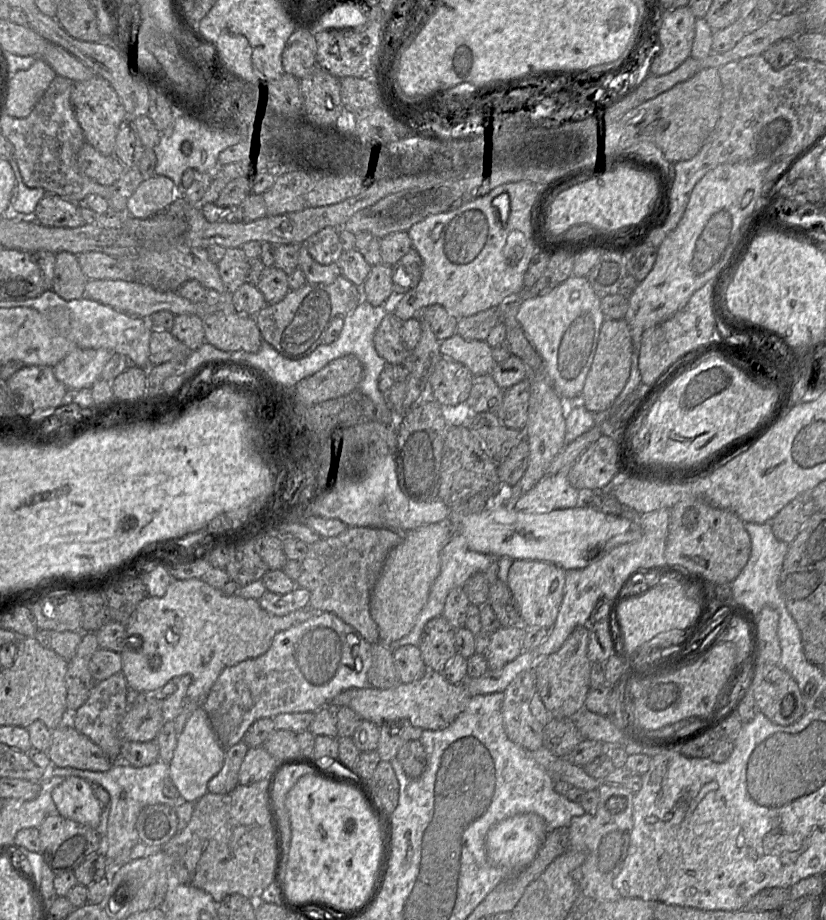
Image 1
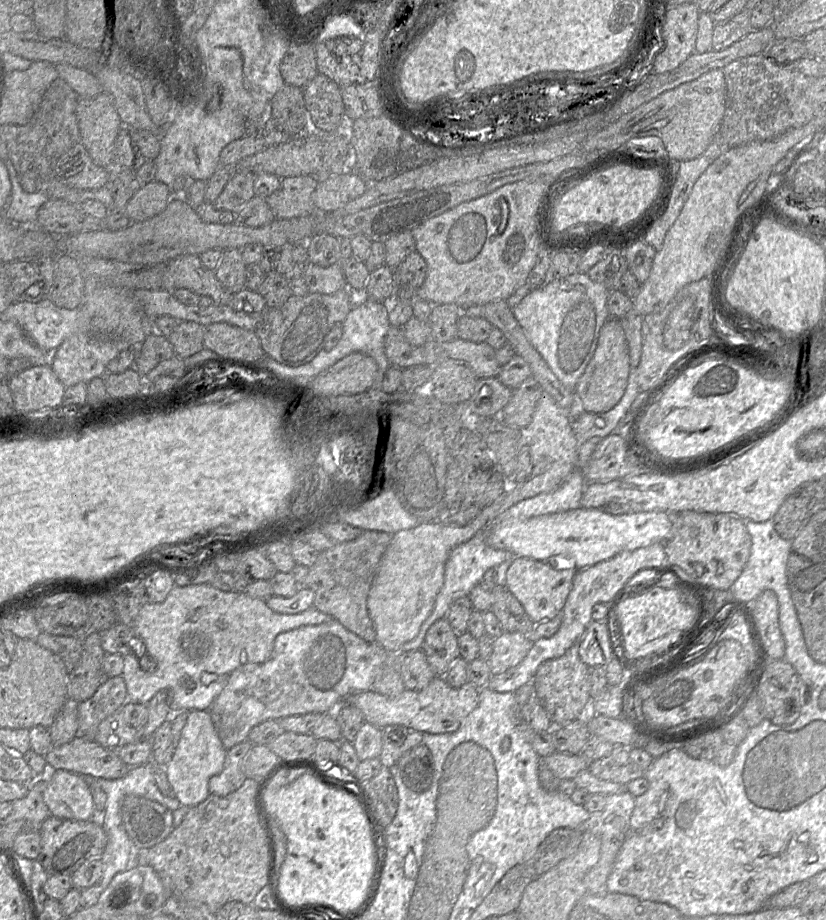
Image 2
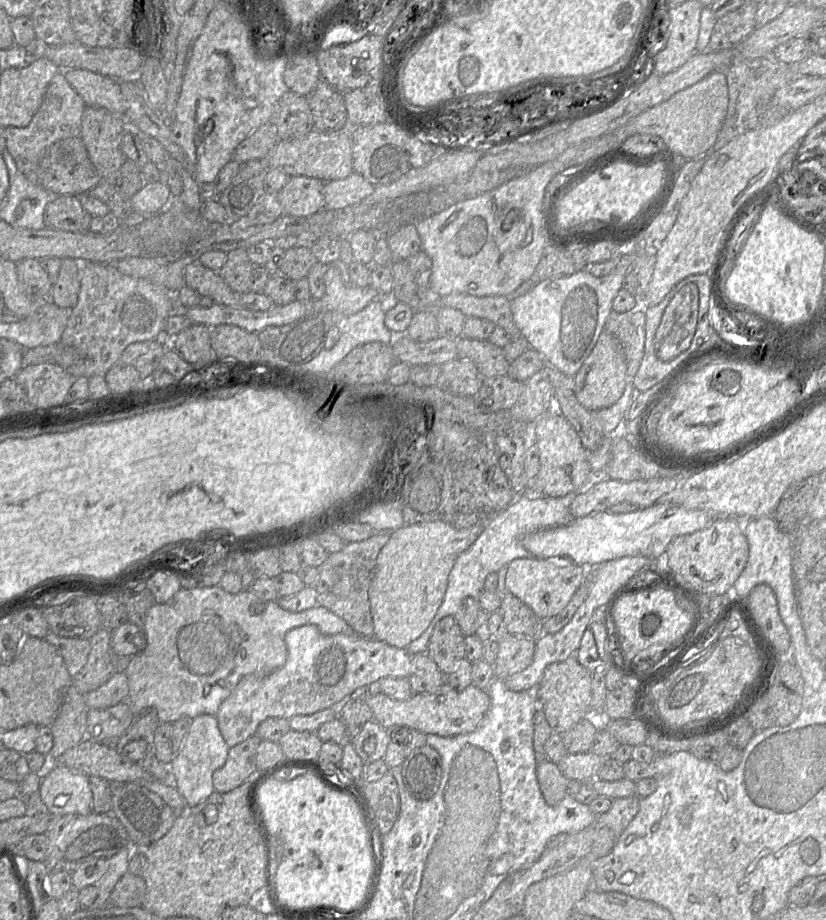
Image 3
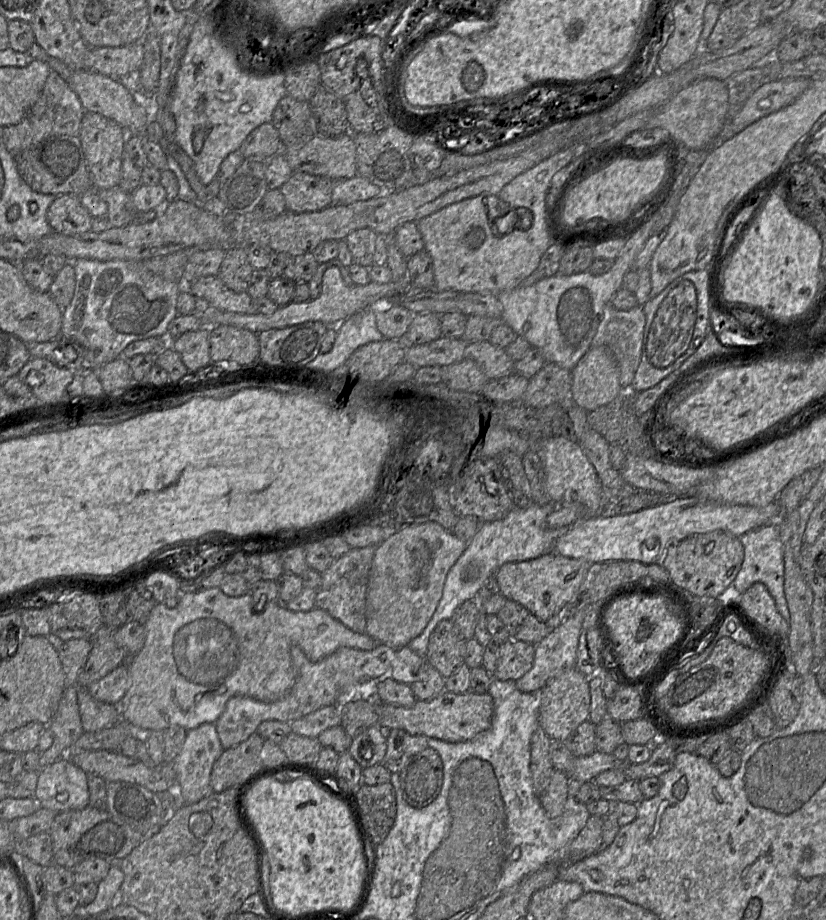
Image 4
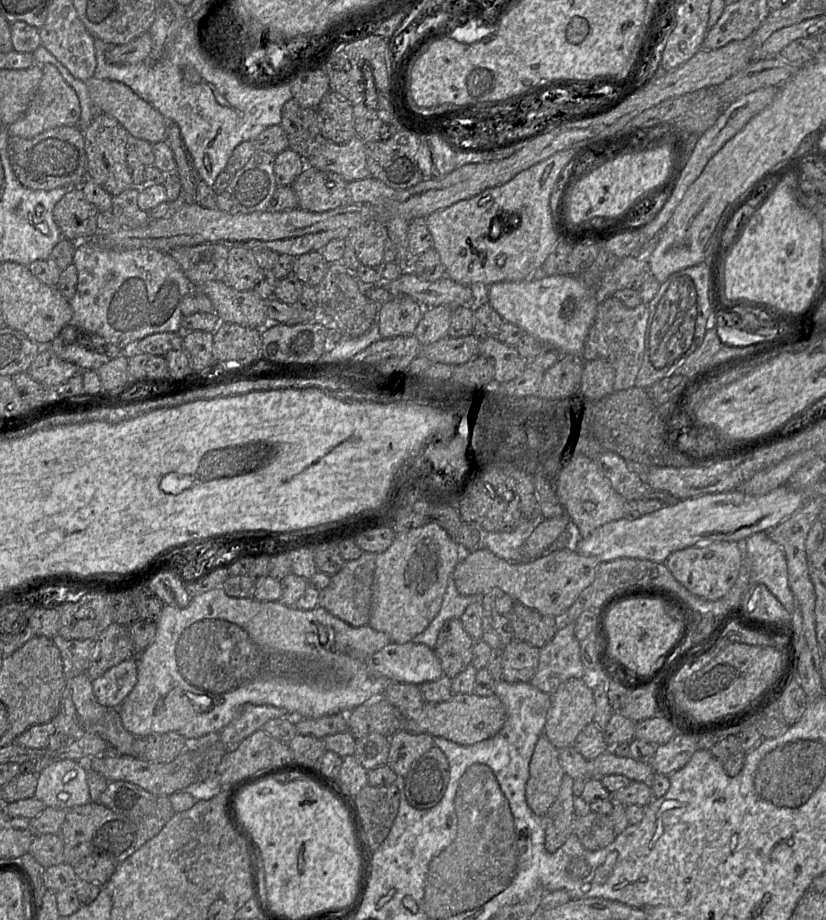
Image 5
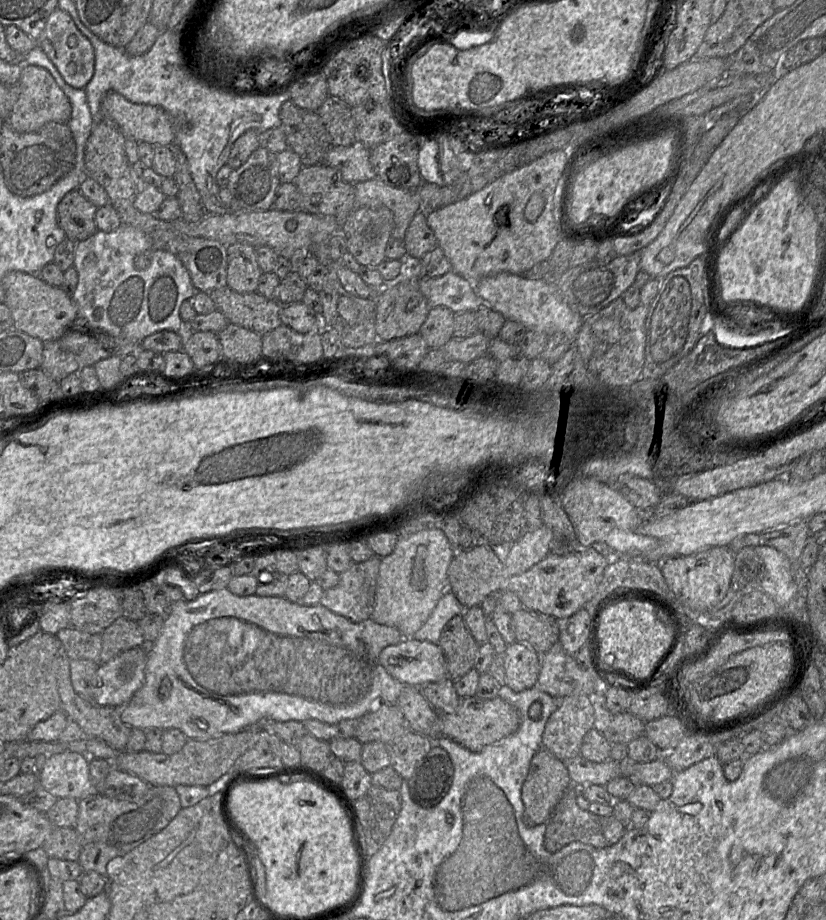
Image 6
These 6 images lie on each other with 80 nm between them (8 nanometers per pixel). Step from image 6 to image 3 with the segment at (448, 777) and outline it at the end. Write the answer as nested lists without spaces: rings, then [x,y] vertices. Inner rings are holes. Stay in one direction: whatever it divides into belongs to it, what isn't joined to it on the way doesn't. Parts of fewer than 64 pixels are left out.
[[[424,745],[414,749],[401,765],[401,775],[409,795],[419,801],[431,799],[442,777],[442,760],[433,747]]]

